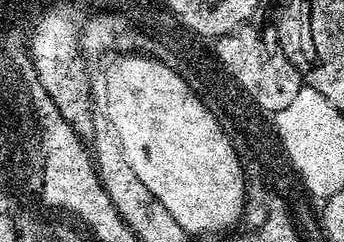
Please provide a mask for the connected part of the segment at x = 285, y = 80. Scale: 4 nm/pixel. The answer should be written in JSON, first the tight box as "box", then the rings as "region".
{"box":[214,21,302,109],"region":[[[249,21],[236,31],[230,32],[228,35],[221,35],[215,40],[214,50],[216,49],[216,55],[220,58],[221,68],[235,76],[237,81],[244,83],[245,88],[251,91],[264,107],[284,109],[284,104],[288,103],[288,100],[296,94],[296,86],[302,83],[302,76],[300,70],[289,61],[284,50],[280,48],[280,39],[276,35],[275,26],[271,22],[269,24],[256,22]]]}

